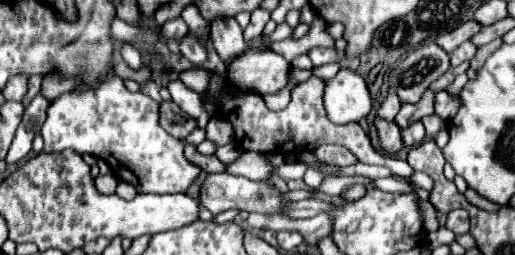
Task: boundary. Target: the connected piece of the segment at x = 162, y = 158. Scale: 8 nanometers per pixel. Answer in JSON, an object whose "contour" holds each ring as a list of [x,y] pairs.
{"contour":[[[108,75],[100,79],[94,89],[82,91],[82,93],[64,93],[58,99],[54,99],[48,107],[48,119],[42,129],[44,137],[44,151],[64,151],[64,149],[76,149],[78,153],[88,153],[108,161],[110,169],[124,181],[132,183],[138,193],[175,194],[185,193],[190,183],[198,177],[200,169],[196,165],[190,165],[184,157],[182,141],[174,139],[172,135],[164,133],[158,125],[158,103],[142,93],[130,93],[122,79],[118,75]]]}

